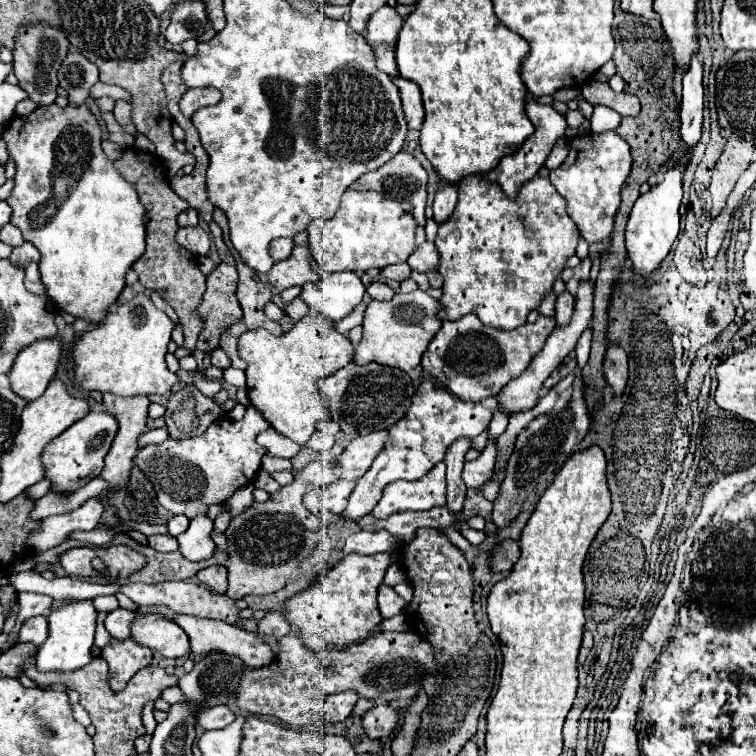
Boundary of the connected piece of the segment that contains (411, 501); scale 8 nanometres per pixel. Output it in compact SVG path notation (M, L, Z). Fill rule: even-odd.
M440 462L432 472L422 476L418 482L406 482L396 480L396 484L388 484L384 488L384 494L376 508L372 510L372 516L386 518L396 512L422 512L432 510L436 506L444 506L446 496L446 464Z

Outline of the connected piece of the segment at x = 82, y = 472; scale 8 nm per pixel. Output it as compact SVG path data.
M90 412L82 420L72 424L72 428L64 430L56 440L52 440L40 456L44 466L44 478L50 480L50 492L72 494L78 488L86 486L92 478L96 478L104 468L104 456L108 454L114 436L116 420L112 420L112 416L108 416L106 412Z

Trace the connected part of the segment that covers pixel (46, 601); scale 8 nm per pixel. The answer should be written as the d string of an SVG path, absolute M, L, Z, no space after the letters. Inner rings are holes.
M20 592L20 594L18 594L20 610L18 610L18 616L16 616L16 625L9 634L8 642L4 646L4 650L13 647L18 642L18 632L22 626L22 622L28 620L28 618L32 618L32 616L36 616L36 614L48 616L52 602L54 602L54 600L52 600L50 596L46 596L46 594Z

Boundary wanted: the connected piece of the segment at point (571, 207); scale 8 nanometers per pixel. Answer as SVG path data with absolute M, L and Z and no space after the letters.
M586 132L570 140L570 154L566 162L550 172L550 182L566 200L568 216L578 224L588 244L610 240L614 214L620 206L620 190L630 174L630 166L630 148L620 136L616 136L616 132Z

